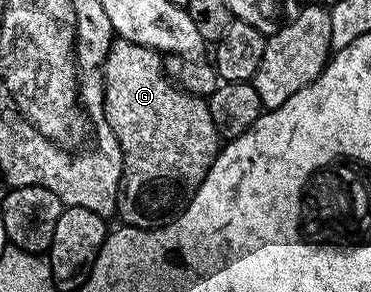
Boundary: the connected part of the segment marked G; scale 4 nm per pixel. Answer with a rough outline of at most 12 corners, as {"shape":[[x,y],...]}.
{"shape":[[117,37],[105,116],[124,161],[116,214],[155,230],[220,153],[207,101],[159,50]]}

